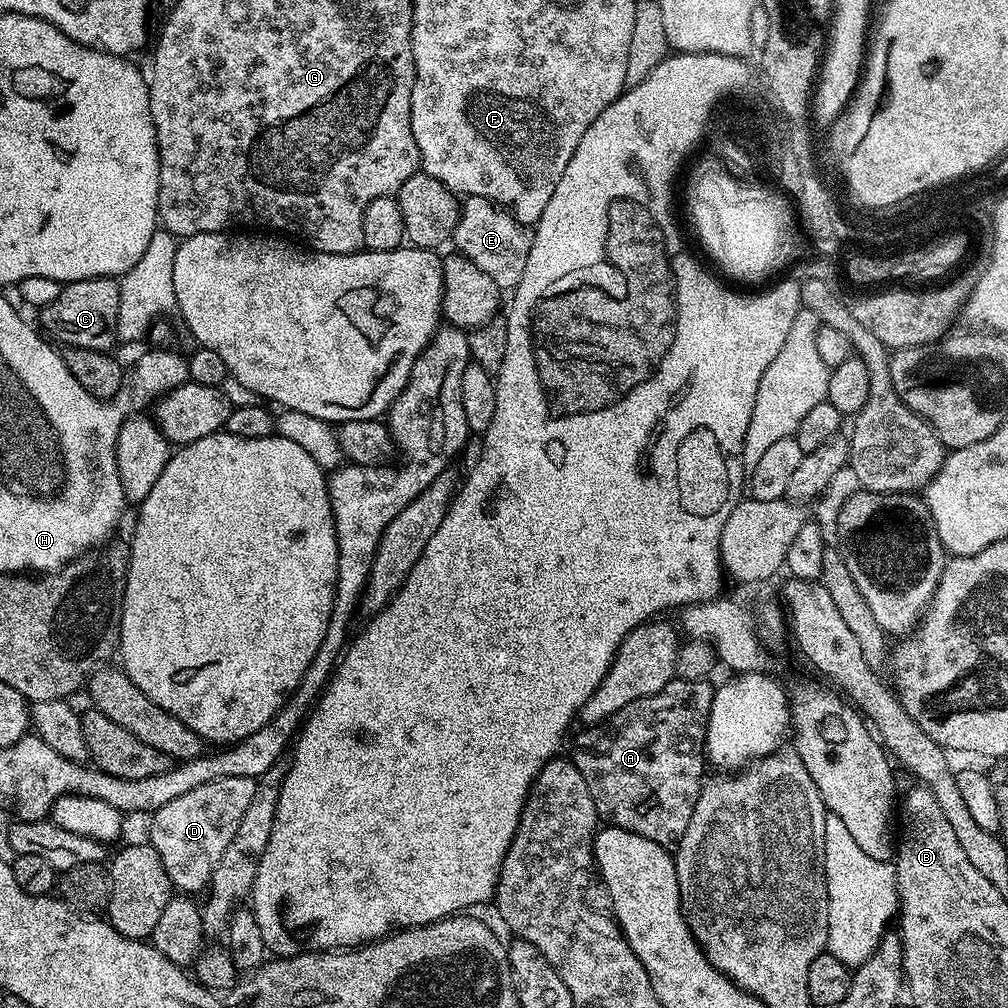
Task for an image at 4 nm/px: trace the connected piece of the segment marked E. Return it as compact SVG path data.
M470 196L463 201L451 243L456 244L455 251L459 255L467 256L480 270L486 270L501 290L515 290L522 270L526 270L526 258L530 258L532 234L533 229L517 222L508 209L481 196Z

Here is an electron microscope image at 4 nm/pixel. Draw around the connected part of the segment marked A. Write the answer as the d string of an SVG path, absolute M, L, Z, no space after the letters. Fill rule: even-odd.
M672 679L666 687L658 690L658 694L650 694L646 698L638 698L630 702L630 706L622 706L610 718L606 718L600 724L593 724L587 730L576 736L576 745L572 748L570 759L572 764L586 778L586 786L590 786L590 798L594 798L596 815L605 825L613 828L621 828L634 834L642 834L642 838L650 838L650 842L658 842L663 848L675 849L680 843L682 834L686 834L686 826L690 826L690 814L694 814L694 806L698 802L702 791L702 781L705 779L706 769L706 741L708 738L708 719L710 718L710 706L712 705L713 685L708 680L682 680Z

